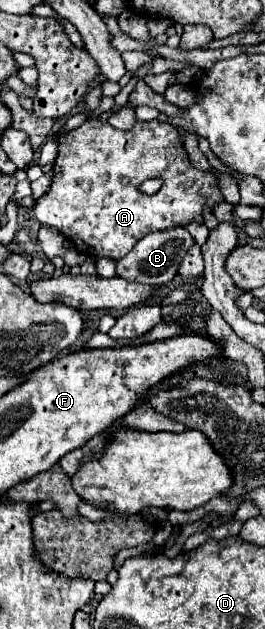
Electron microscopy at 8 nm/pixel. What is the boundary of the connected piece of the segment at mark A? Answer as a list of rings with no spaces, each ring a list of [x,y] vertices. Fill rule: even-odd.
[[[98,117],[86,119],[80,127],[60,137],[58,157],[54,163],[52,185],[46,195],[42,195],[32,213],[42,225],[52,225],[62,231],[62,235],[84,255],[88,257],[110,257],[122,259],[132,251],[132,247],[148,233],[162,231],[172,225],[188,225],[190,221],[202,221],[202,205],[220,203],[220,187],[212,173],[198,171],[190,165],[188,153],[182,145],[178,131],[160,121],[136,121],[136,125],[128,131],[114,129],[106,121]],[[150,177],[160,177],[164,181],[162,189],[148,197],[138,191],[138,185]]]

